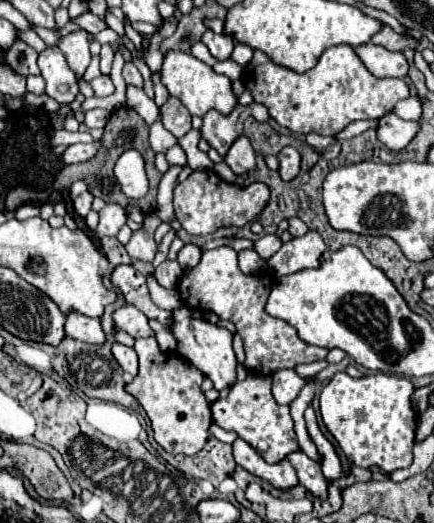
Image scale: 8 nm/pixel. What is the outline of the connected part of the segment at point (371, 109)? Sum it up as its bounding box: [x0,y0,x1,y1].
[244,45,408,135]

